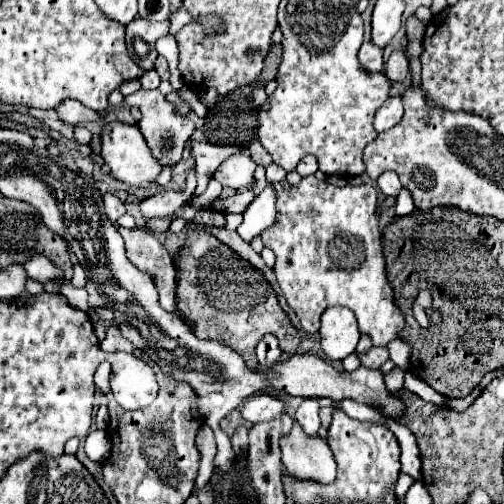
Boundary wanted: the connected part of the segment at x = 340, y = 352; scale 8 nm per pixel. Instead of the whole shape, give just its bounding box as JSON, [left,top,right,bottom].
[321,307,359,359]

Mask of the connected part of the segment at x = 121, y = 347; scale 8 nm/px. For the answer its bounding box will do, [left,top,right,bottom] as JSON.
[101,325,143,357]

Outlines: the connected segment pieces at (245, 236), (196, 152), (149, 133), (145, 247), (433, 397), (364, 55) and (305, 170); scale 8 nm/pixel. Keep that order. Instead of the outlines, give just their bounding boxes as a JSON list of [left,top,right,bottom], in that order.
[[237,185,275,241],[193,141,245,195],[125,89,193,167],[119,227,175,311],[405,373,447,407],[359,41,383,71],[297,155,317,175]]

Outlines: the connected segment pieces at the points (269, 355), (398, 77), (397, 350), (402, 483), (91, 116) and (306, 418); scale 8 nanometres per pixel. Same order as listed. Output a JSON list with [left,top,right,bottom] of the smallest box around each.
[[257,335,281,367],[385,51,409,83],[387,339,409,369],[395,475,415,499],[55,99,97,125],[295,399,319,435]]

